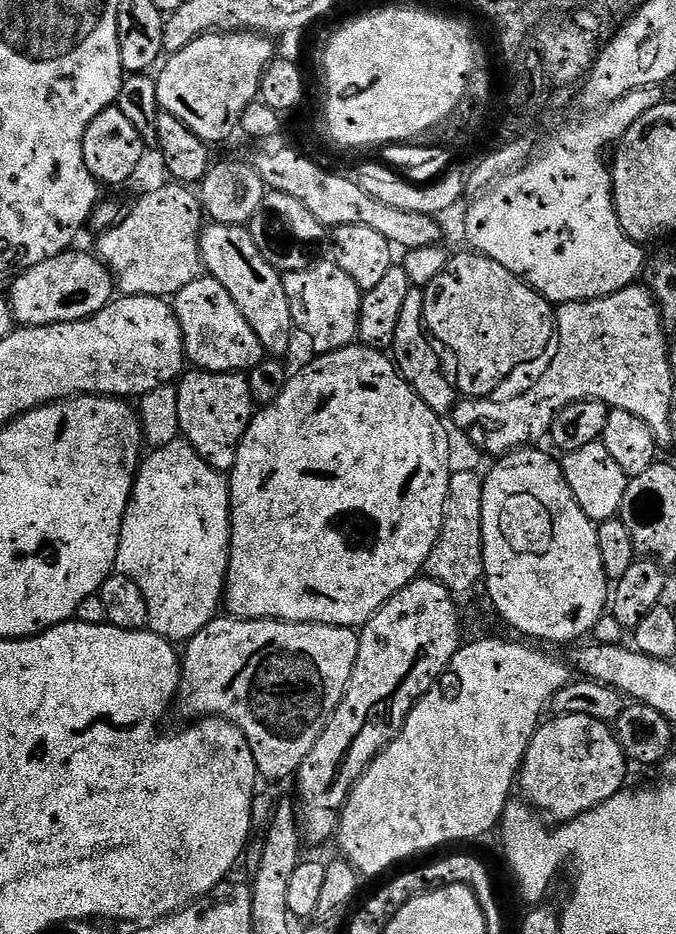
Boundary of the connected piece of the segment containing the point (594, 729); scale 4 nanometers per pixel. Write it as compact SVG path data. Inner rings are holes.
M586 714L553 715L551 719L545 719L532 735L518 773L518 784L519 787L520 784L524 787L524 792L528 795L527 803L533 809L541 808L542 811L557 816L557 821L567 822L614 798L614 794L618 794L625 787L626 781L620 777L620 764L626 757L616 740L615 731L605 721L596 720Z

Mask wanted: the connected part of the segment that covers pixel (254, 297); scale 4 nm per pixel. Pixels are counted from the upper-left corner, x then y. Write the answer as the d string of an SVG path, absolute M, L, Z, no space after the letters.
M209 223L203 229L200 238L199 255L204 256L202 264L207 275L213 276L215 280L222 282L222 286L226 286L226 290L230 294L230 298L234 298L242 318L246 318L250 330L254 330L254 334L258 334L258 342L263 346L265 353L272 358L284 358L284 355L292 348L292 336L294 337L294 325L290 318L290 304L286 302L284 282L281 273L277 272L274 266L270 266L270 262L266 262L266 258L262 258L262 254L258 254L258 246L254 246L254 238L249 234L247 227Z

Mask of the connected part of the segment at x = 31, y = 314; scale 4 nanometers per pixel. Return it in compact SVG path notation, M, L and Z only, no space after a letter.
M69 250L49 260L43 260L38 266L27 268L11 281L10 303L15 323L20 326L37 328L47 324L73 324L76 320L87 320L98 315L114 299L114 277L107 264L99 255Z

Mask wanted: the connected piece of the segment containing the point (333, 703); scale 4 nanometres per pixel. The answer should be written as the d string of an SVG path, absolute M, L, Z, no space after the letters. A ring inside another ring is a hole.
M217 618L210 621L198 633L187 641L185 652L182 652L182 667L180 669L180 687L178 690L188 690L188 692L178 692L178 704L180 702L180 712L188 718L219 718L221 721L238 726L242 730L246 743L251 746L256 771L261 777L268 780L284 780L295 777L296 771L306 754L314 748L314 742L322 734L322 730L327 726L329 718L334 714L334 710L342 702L342 698L348 689L348 683L354 670L354 662L358 658L358 646L360 645L359 635L353 629L339 628L329 624L290 624L286 620L245 620L243 618Z

